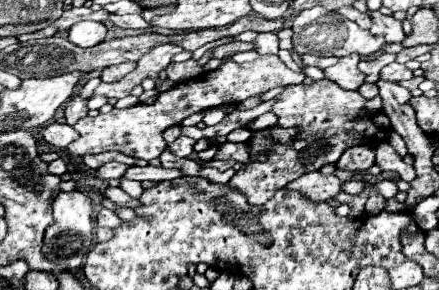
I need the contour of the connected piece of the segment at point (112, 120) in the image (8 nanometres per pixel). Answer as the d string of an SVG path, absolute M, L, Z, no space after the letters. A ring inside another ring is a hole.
M272 54L260 56L254 62L246 62L246 64L236 64L234 60L226 60L216 70L204 72L202 76L180 82L180 84L172 86L170 90L160 92L152 104L136 104L126 110L114 108L108 114L98 114L94 118L86 116L86 118L78 120L74 130L80 136L78 136L78 140L74 140L70 144L68 152L74 156L86 156L86 154L118 150L118 152L124 152L134 158L154 160L166 148L162 132L170 126L180 124L190 114L204 112L204 110L216 108L216 106L238 106L242 100L246 100L250 96L258 96L262 92L268 92L270 88L296 84L302 80L304 80L304 74L292 72L278 56L272 56Z

